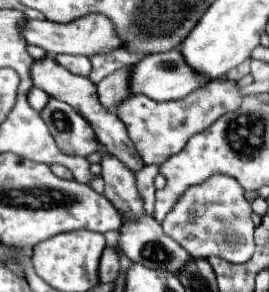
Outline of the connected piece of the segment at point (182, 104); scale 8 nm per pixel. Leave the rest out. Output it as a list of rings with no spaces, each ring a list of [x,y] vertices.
[[[218,79],[218,81],[210,81],[206,87],[196,89],[190,95],[186,95],[184,99],[178,99],[178,101],[158,103],[154,99],[146,99],[146,95],[132,95],[118,105],[116,115],[126,125],[128,137],[132,139],[132,143],[134,143],[138,155],[142,157],[142,161],[146,165],[150,165],[150,163],[160,165],[170,155],[182,151],[182,147],[186,145],[186,141],[192,135],[196,135],[198,131],[204,131],[220,115],[236,111],[238,107],[240,107],[240,93],[234,87],[234,83],[226,81],[226,79]]]

